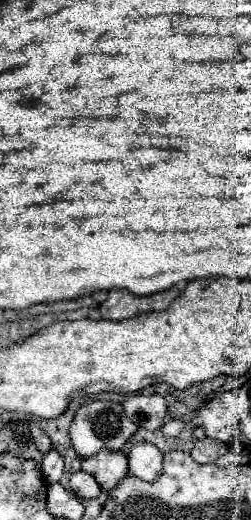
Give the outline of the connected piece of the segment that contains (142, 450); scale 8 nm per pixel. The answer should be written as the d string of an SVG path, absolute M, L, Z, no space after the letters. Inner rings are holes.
M135 443L133 449L127 455L129 459L129 471L143 479L143 481L155 481L161 477L163 471L163 453L153 443Z

